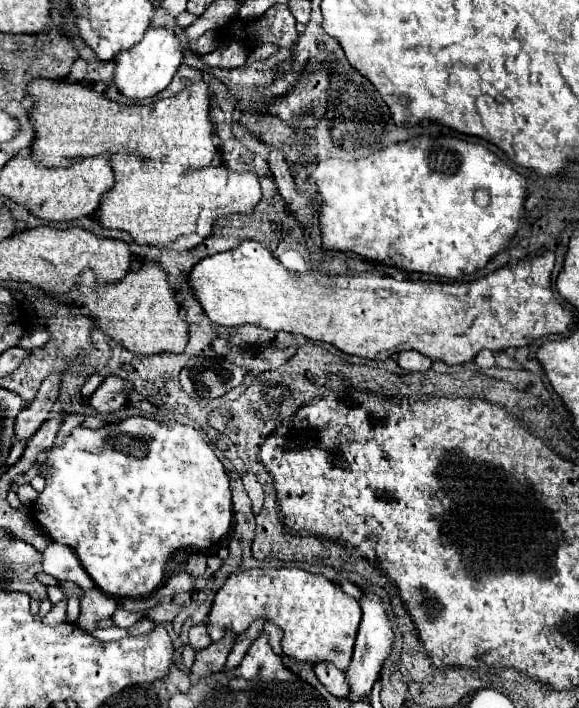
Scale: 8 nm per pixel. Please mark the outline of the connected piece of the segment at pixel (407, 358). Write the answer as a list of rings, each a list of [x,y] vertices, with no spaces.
[[[401,352],[397,364],[409,372],[427,372],[431,368],[431,360],[419,352]]]

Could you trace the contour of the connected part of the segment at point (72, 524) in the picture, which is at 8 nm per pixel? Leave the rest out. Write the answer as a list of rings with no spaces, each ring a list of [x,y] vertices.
[[[133,416],[99,430],[79,426],[63,446],[51,450],[47,466],[47,486],[35,502],[33,516],[55,542],[75,548],[95,586],[113,598],[149,596],[163,584],[165,564],[175,550],[209,550],[231,530],[229,478],[213,448],[193,426],[161,424],[145,416]]]

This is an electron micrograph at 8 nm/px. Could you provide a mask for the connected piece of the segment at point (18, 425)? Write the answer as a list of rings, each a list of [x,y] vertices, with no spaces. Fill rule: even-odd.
[[[59,374],[47,378],[41,384],[35,400],[19,412],[15,420],[15,442],[29,440],[41,428],[41,424],[49,418],[55,406],[55,396],[59,394],[59,378],[61,378]]]

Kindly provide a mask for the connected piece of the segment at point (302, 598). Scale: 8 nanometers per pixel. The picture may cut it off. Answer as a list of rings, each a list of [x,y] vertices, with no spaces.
[[[253,568],[231,574],[215,594],[213,608],[207,618],[207,632],[211,640],[221,640],[227,630],[239,636],[261,616],[283,630],[281,648],[285,656],[307,664],[329,662],[347,670],[361,622],[361,608],[357,600],[347,596],[325,576],[311,574],[301,568]]]

